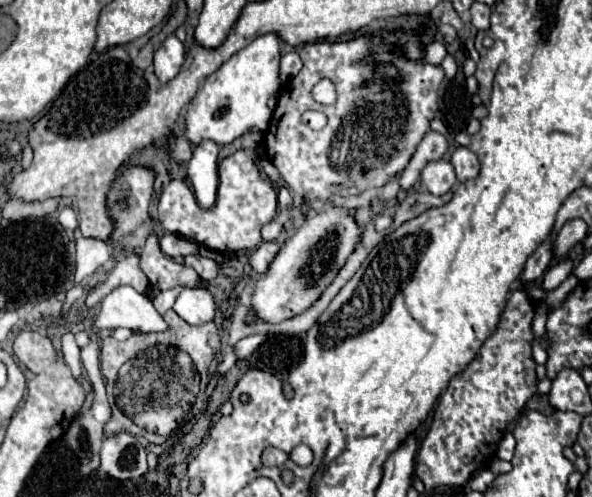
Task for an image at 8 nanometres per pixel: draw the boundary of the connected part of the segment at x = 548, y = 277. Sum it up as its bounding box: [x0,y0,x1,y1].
[541,259,571,291]

